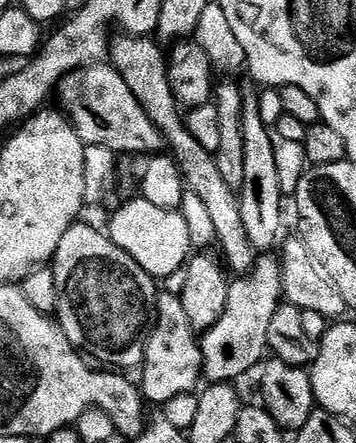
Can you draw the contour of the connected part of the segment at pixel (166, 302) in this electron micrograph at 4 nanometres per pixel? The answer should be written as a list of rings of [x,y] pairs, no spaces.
[[[161,293],[154,307],[154,321],[144,340],[144,361],[139,367],[138,385],[149,403],[163,404],[174,396],[193,393],[196,381],[201,381],[200,348],[197,331],[190,328],[186,312],[182,309],[179,293]]]

